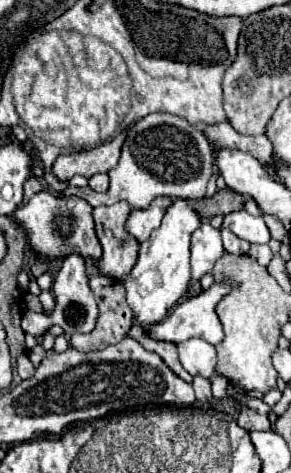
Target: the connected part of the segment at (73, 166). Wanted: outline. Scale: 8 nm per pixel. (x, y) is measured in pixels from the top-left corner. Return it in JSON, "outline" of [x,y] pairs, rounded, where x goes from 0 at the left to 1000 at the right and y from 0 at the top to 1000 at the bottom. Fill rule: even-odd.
{"outline":[[[433,277],[399,285],[385,298],[337,307],[330,315],[206,328],[179,349],[179,370],[199,383],[234,387],[254,370],[282,370],[309,378],[330,366],[371,366],[412,336],[412,315],[419,315],[426,294],[433,294]]]}

